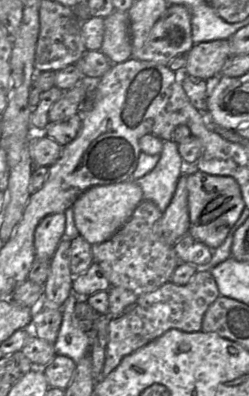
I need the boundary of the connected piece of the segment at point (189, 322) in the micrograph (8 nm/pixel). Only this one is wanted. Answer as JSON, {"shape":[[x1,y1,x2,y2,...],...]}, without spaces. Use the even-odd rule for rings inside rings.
{"shape":[[198,268,193,278,185,285,177,285,169,281,150,293,138,296,135,303,126,307,121,315,109,319,102,377,110,374,125,356,145,346,169,329,186,332,202,330,205,312,219,295,211,272,206,268]]}

